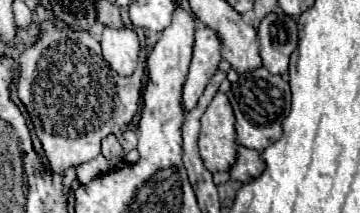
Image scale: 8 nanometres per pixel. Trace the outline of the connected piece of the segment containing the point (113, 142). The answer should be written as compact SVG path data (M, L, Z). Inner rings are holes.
M109 134L109 136L103 140L103 152L101 152L101 154L107 158L107 164L109 164L107 170L109 170L109 172L123 166L123 156L125 156L125 152L123 152L121 144L117 142L117 138L115 138L113 134Z

